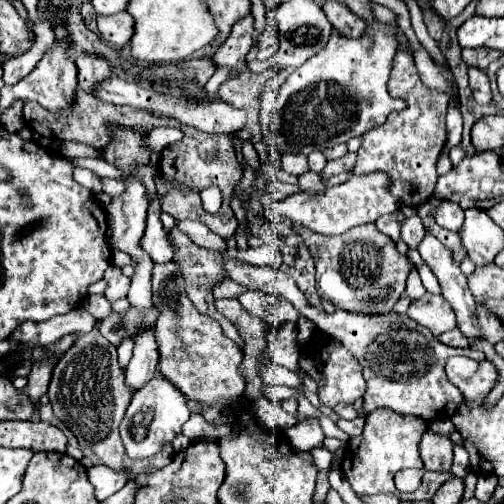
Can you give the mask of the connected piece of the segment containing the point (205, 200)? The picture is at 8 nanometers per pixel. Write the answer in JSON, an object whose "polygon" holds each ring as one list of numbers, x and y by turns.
{"polygon":[[211,186,204,189,200,193,200,197,206,211,216,213,216,211,219,210,220,204,222,203,222,196,217,187]]}

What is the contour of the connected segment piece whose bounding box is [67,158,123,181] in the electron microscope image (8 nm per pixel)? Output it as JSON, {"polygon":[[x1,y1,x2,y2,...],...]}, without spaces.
{"polygon":[[67,158,75,167,88,168,99,177,110,177,121,181,123,178,122,171,116,169,102,159,86,159,86,158]]}

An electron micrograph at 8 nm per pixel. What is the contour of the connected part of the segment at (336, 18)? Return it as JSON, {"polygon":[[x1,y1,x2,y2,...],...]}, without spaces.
{"polygon":[[326,1,324,3,324,13,332,27,342,35,342,37,362,37,366,31,366,21,354,15,346,5,336,3,336,1]]}

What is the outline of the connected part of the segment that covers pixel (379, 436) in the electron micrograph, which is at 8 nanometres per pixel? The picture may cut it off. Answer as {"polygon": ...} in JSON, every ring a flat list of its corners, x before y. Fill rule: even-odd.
{"polygon":[[376,409,366,417,366,427,364,433,356,439,348,441,348,447,344,451,342,459,342,473,348,479,350,487,356,491,360,497,362,495,376,495,376,493,394,493,400,499,432,499,438,487,452,477,452,473,424,473,420,489,414,493,400,493,394,485,394,475,400,469,406,467,416,467,422,469,422,459,418,455,418,445,422,439,423,433,427,430,428,425,423,419,416,419,414,415,402,415,394,413,390,409],[398,421,402,423,398,427]]}

